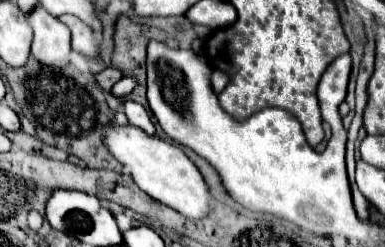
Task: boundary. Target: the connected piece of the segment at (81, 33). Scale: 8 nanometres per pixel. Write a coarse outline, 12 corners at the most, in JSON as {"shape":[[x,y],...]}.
{"shape":[[57,16],[71,30],[73,50],[99,58],[93,30],[75,16]]}

